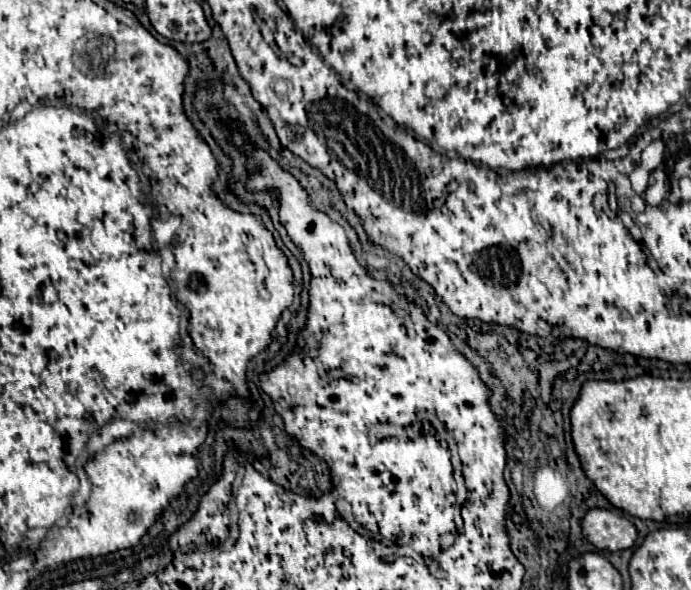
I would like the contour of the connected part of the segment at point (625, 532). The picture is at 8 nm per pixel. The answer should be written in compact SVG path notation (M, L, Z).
M593 508L583 518L583 532L601 550L627 550L637 540L637 528L617 510Z

